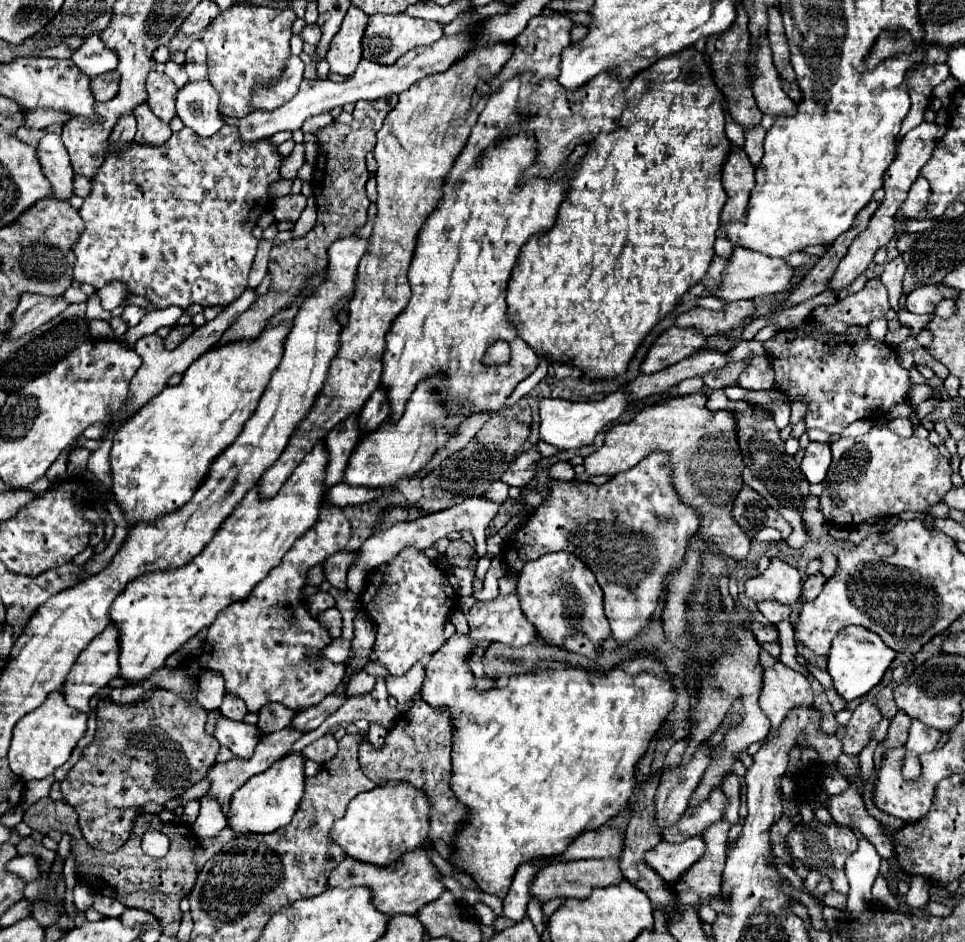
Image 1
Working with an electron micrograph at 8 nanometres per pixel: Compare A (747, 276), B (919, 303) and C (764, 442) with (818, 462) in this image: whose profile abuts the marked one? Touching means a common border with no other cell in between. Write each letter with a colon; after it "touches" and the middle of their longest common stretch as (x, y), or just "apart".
A: apart
B: apart
C: touches (803, 475)

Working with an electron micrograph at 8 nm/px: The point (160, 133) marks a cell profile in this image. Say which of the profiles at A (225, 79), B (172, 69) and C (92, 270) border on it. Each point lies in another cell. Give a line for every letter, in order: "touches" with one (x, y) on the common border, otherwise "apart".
A: apart
B: apart
C: touches (153, 145)

